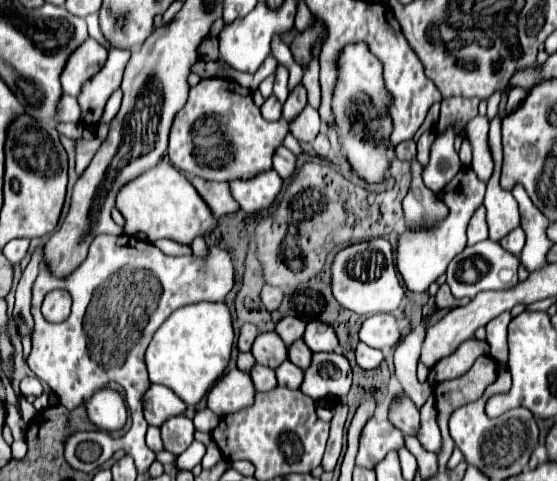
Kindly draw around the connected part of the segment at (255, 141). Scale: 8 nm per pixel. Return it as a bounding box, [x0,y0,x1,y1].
[167,77,289,181]

